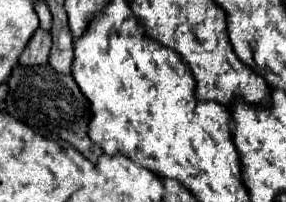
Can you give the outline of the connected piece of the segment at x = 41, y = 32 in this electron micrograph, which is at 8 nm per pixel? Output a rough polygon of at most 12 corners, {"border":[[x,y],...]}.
{"border":[[38,28],[20,56],[22,66],[46,64],[50,32]]}

